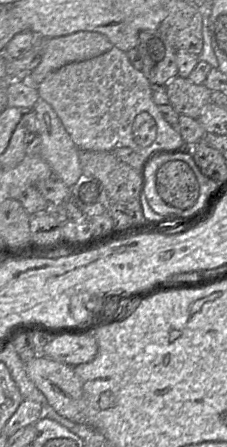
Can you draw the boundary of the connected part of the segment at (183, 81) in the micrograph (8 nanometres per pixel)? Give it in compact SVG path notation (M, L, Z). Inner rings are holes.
M179 76L166 85L169 104L180 114L197 119L210 103L211 91L204 85L197 85L189 78Z

